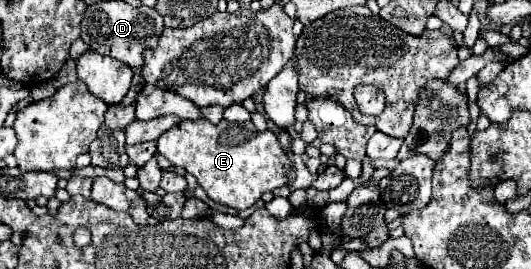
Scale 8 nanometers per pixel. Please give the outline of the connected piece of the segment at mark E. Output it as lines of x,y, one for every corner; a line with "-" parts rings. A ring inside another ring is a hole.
204,118
182,120
158,138
158,152
172,162
190,172
198,184
204,188
210,200
236,210
246,210
254,206
264,192
272,192
288,184
292,162
282,150
278,136
272,130
258,132
252,122
228,122
210,124

